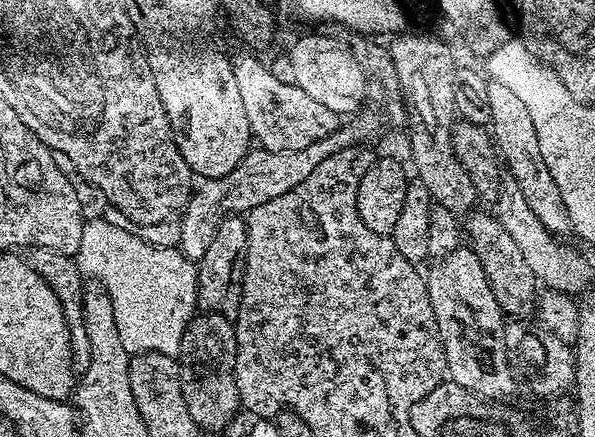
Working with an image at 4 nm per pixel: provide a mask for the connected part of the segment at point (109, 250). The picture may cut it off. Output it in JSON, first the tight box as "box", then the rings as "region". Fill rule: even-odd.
{"box":[74,206,197,356],"region":[[[107,206],[105,219],[89,218],[82,229],[82,245],[74,256],[81,272],[89,280],[95,281],[104,288],[114,305],[114,321],[118,321],[118,337],[126,345],[129,356],[142,353],[162,353],[179,356],[184,330],[192,316],[197,314],[196,306],[196,269],[197,264],[182,254],[177,247],[180,243],[180,227],[177,222],[169,221],[154,226],[135,230],[125,226],[124,214],[114,206]]]}

